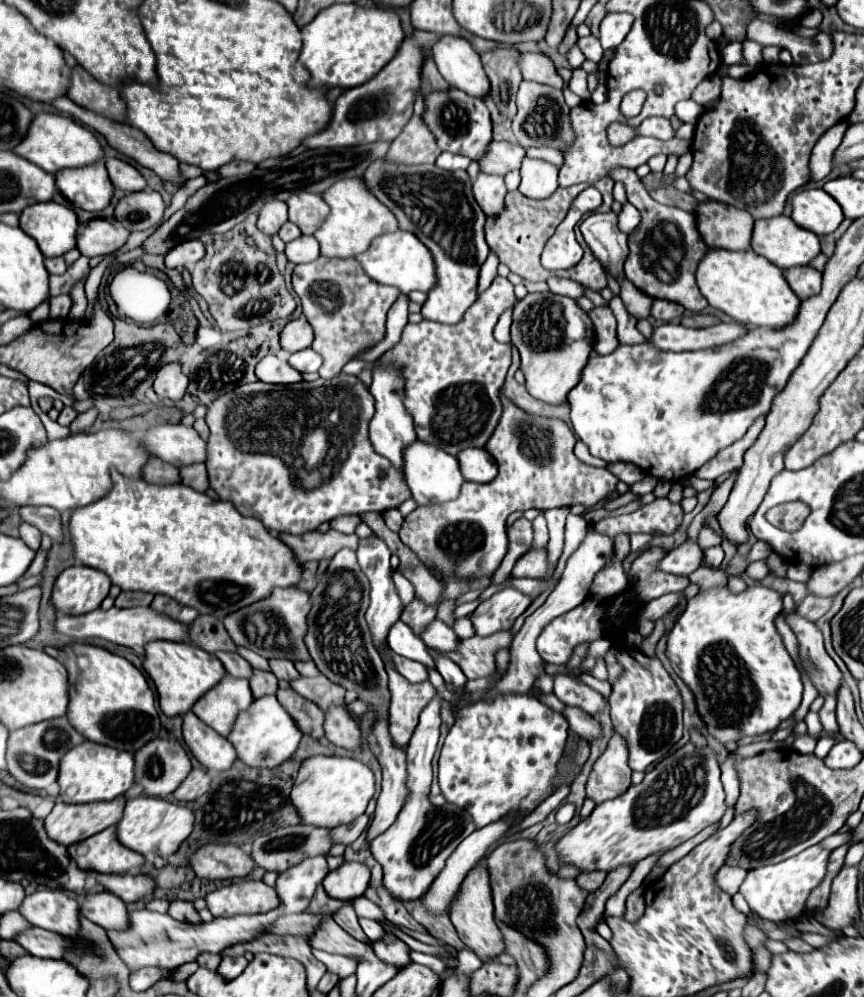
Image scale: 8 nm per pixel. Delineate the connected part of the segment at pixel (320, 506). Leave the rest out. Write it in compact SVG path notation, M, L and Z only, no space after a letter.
M337 375L333 379L317 379L317 381L299 381L293 385L269 385L263 381L255 381L255 383L245 383L237 389L233 389L231 393L221 395L219 399L215 399L209 407L209 413L205 417L211 435L207 441L207 451L209 451L209 459L207 459L207 473L209 473L209 481L211 481L211 489L215 489L215 493L219 495L221 501L229 501L235 505L235 509L239 513L243 513L245 517L253 517L259 519L269 531L275 533L291 533L291 535L303 535L309 531L315 531L321 523L331 521L335 517L341 515L363 515L369 511L375 513L383 513L391 507L399 507L403 501L407 501L411 497L409 487L405 483L405 479L401 477L403 473L393 467L393 463L377 453L373 453L373 447L369 445L369 433L367 433L367 425L373 417L373 407L375 407L375 399L369 393L369 387L355 375Z

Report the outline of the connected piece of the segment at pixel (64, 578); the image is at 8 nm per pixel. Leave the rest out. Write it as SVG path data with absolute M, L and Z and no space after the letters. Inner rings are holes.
M67 567L53 585L51 603L63 615L83 615L101 605L109 595L111 581L93 567Z

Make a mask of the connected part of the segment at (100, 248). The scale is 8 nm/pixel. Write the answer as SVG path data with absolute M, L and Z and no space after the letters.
M91 219L77 229L77 249L85 257L99 257L115 253L125 245L129 237L127 229L121 229L113 219Z

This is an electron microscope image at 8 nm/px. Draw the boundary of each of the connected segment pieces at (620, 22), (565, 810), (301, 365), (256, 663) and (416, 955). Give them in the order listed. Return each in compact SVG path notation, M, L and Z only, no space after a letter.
M609 13L601 21L599 41L601 41L603 49L617 47L625 39L625 35L629 33L631 25L633 25L633 17L629 13Z
M564 803L556 811L556 822L560 825L568 823L575 815L576 807L573 803Z
M303 349L303 351L297 351L289 357L289 365L295 367L297 371L301 373L309 373L309 371L317 371L321 367L323 359L319 353L315 353L313 349Z
M239 647L239 655L241 655L241 657L245 657L245 659L255 667L255 669L269 671L269 661L267 661L267 659L263 659L263 657L259 657L257 653L253 653L253 651L245 649L245 647Z
M413 950L410 951L409 955L412 961L418 964L426 965L435 973L445 973L445 971L447 971L447 965L445 965L441 959L437 959L437 957Z

